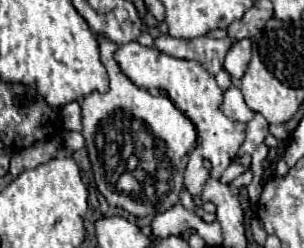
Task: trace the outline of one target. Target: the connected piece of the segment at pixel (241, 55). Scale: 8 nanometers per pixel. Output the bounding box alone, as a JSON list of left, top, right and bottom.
[224,39,250,81]

